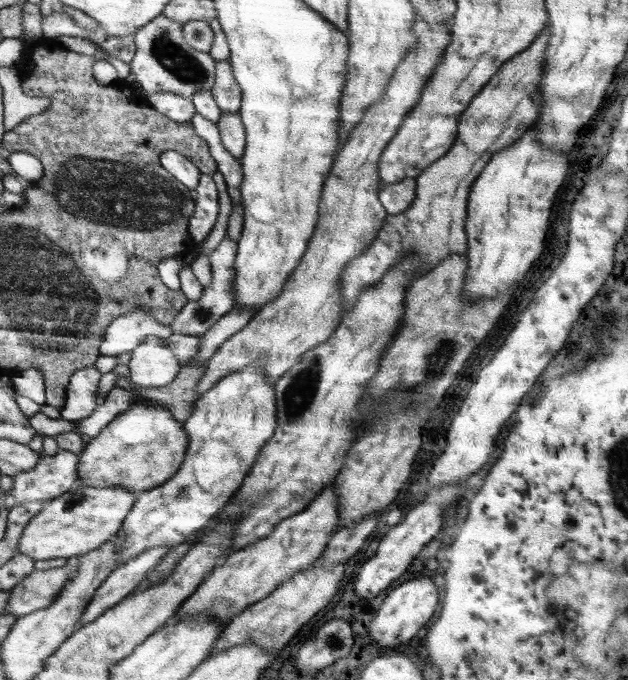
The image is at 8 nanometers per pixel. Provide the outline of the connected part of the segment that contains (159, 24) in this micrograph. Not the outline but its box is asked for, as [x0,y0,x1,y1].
[129,15,217,98]

